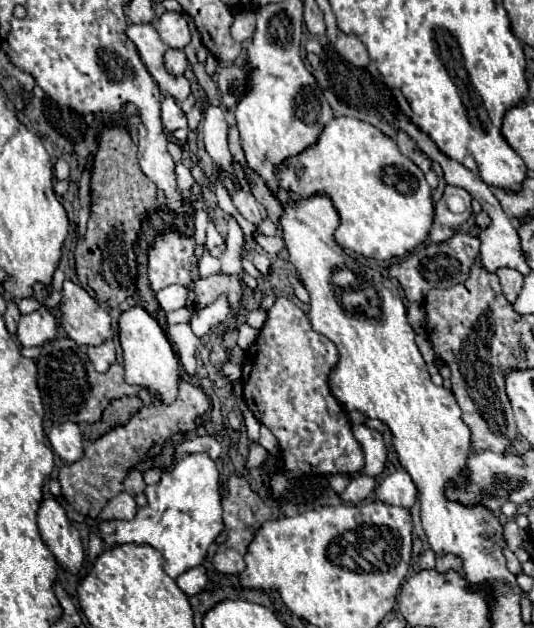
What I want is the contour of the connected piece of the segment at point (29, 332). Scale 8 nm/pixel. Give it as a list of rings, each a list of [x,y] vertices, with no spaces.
[[[41,306],[31,314],[21,316],[17,338],[23,346],[41,346],[47,340],[53,340],[55,332],[57,332],[55,316],[45,306]]]

